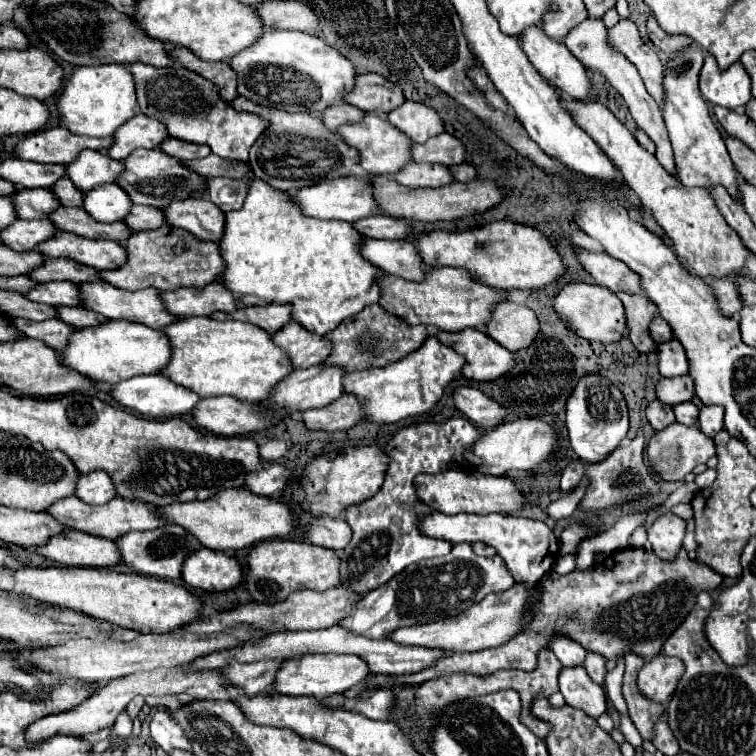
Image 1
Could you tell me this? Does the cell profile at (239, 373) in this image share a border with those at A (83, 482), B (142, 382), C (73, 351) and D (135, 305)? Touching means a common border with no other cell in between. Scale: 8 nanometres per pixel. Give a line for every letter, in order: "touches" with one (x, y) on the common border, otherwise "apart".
A: apart
B: touches (181, 385)
C: touches (170, 350)
D: touches (169, 323)

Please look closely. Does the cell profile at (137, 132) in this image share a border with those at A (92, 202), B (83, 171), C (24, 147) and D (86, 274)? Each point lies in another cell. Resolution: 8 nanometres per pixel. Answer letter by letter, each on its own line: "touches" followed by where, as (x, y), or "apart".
A: apart
B: touches (111, 157)
C: touches (109, 145)
D: apart

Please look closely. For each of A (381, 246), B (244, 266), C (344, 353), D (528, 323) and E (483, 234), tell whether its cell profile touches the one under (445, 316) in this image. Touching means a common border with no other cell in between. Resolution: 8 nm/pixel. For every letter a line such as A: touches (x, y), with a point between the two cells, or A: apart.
A: touches (406, 279)
B: touches (379, 286)
C: touches (400, 317)
D: touches (491, 314)
E: touches (466, 271)

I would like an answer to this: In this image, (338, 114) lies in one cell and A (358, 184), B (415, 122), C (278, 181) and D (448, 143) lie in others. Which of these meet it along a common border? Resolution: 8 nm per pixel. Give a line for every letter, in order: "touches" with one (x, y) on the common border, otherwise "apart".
A: apart
B: apart
C: touches (325, 125)
D: apart

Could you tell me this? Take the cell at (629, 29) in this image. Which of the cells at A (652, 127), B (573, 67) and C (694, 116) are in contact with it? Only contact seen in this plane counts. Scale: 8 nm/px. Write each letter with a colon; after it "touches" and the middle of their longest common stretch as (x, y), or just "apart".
A: touches (634, 67)
B: apart
C: touches (663, 83)

